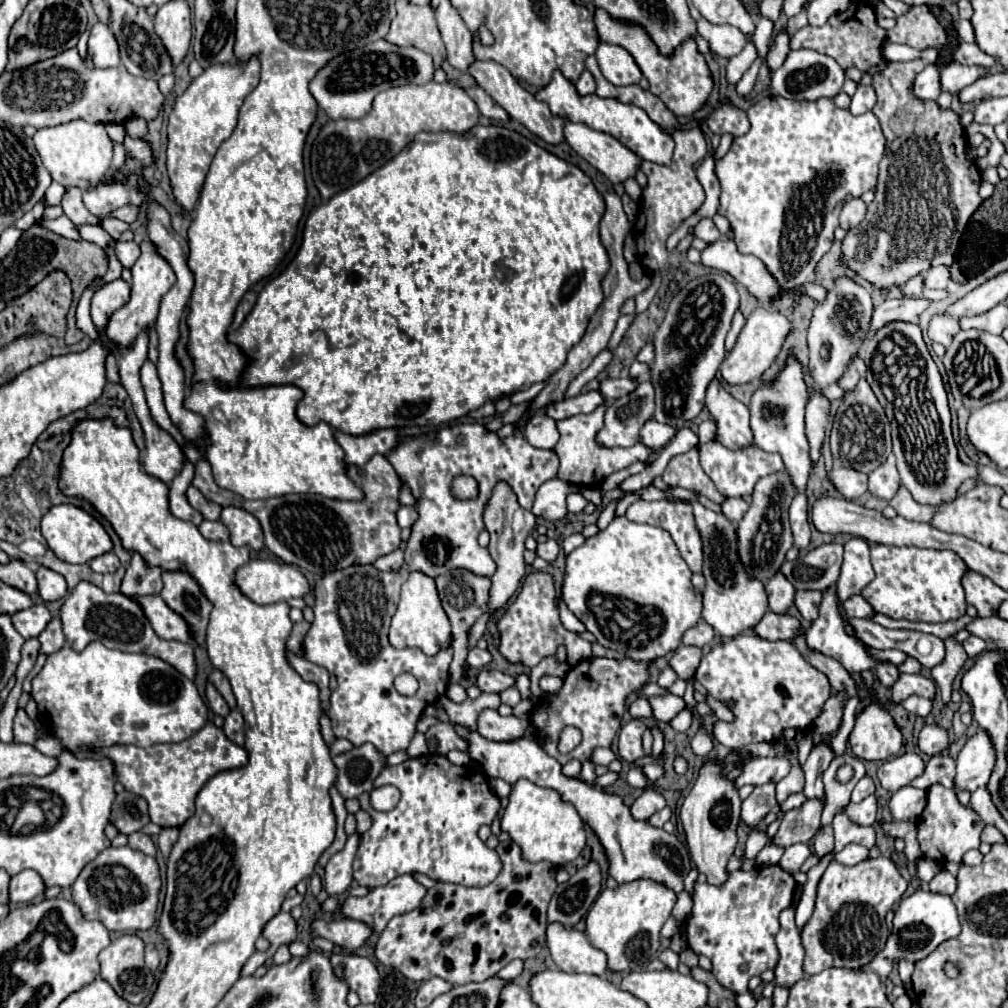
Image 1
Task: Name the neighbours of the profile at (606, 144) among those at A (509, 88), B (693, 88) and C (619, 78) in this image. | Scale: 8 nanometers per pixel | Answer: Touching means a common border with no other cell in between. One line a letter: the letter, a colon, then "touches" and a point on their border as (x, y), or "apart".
A: touches (563, 130)
B: apart
C: apart

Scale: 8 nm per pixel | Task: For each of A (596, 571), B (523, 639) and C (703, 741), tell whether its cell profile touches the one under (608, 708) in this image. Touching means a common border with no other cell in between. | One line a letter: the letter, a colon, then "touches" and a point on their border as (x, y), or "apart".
A: touches (637, 660)
B: touches (581, 660)
C: apart

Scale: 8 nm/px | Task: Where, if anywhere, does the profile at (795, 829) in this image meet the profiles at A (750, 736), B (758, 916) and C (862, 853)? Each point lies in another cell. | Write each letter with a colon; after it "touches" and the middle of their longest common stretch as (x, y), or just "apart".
A: apart
B: apart
C: apart

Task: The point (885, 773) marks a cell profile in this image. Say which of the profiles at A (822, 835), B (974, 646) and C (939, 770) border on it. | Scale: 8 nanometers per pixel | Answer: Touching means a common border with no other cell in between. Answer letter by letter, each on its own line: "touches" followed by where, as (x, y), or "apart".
A: apart
B: apart
C: touches (918, 776)

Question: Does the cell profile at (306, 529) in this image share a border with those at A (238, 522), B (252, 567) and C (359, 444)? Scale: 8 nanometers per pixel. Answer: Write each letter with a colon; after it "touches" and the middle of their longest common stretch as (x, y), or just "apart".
A: touches (250, 514)
B: touches (288, 563)
C: touches (367, 460)

